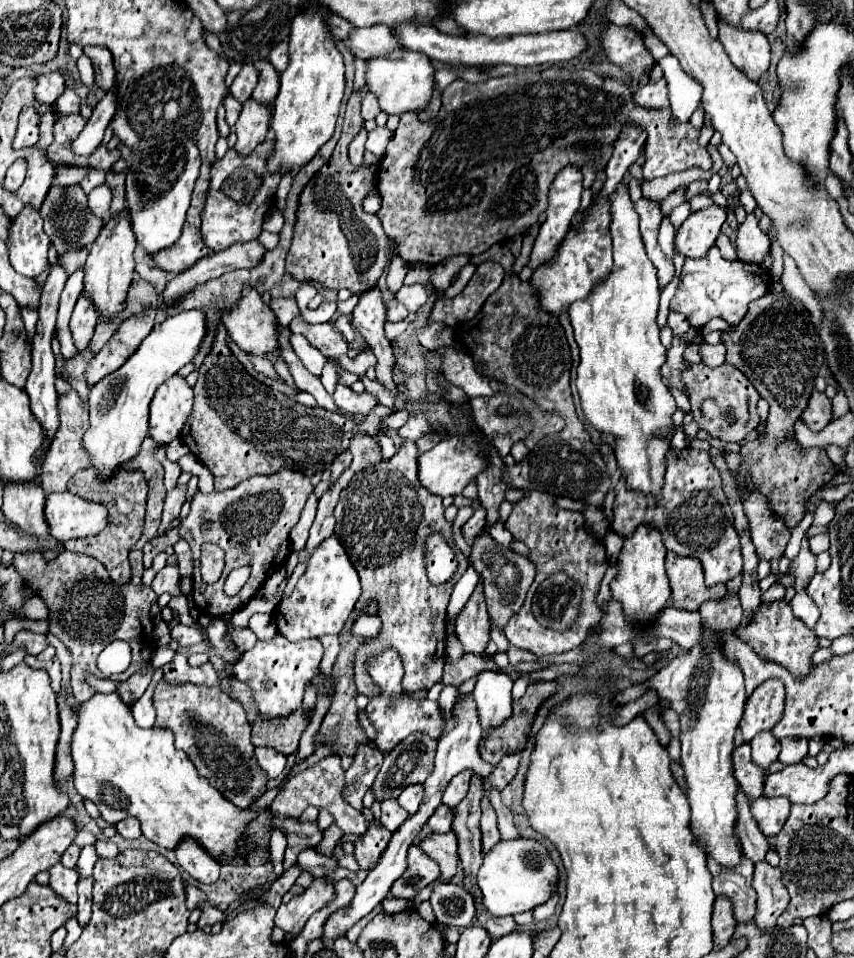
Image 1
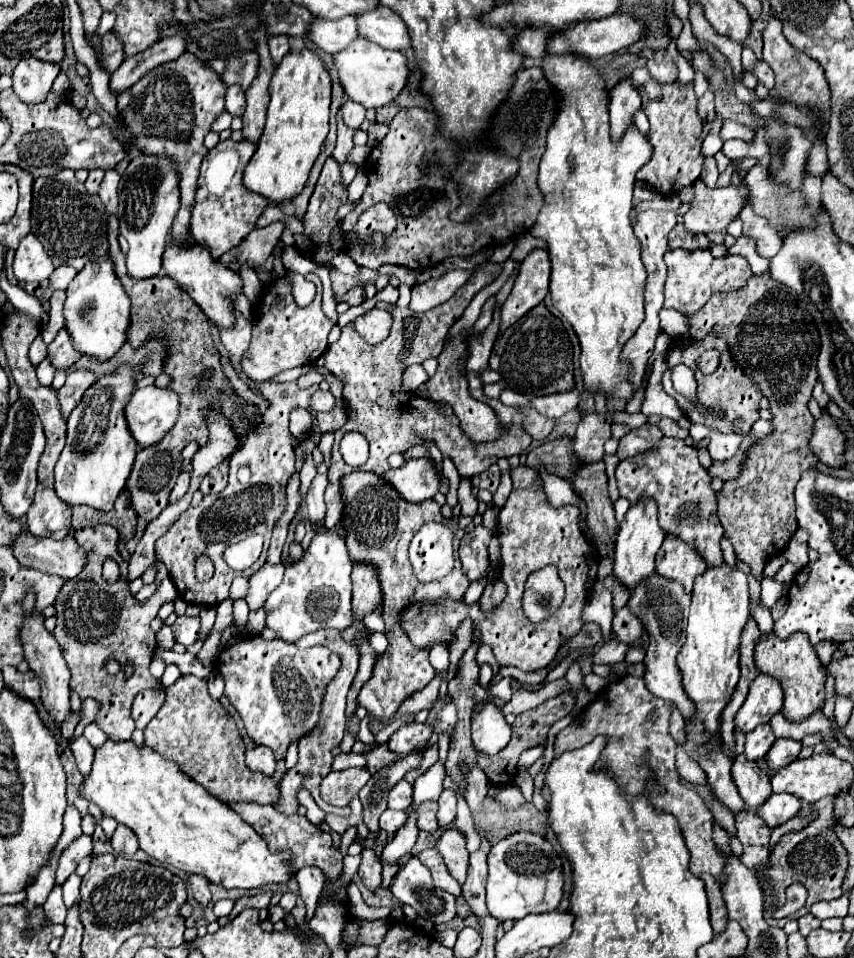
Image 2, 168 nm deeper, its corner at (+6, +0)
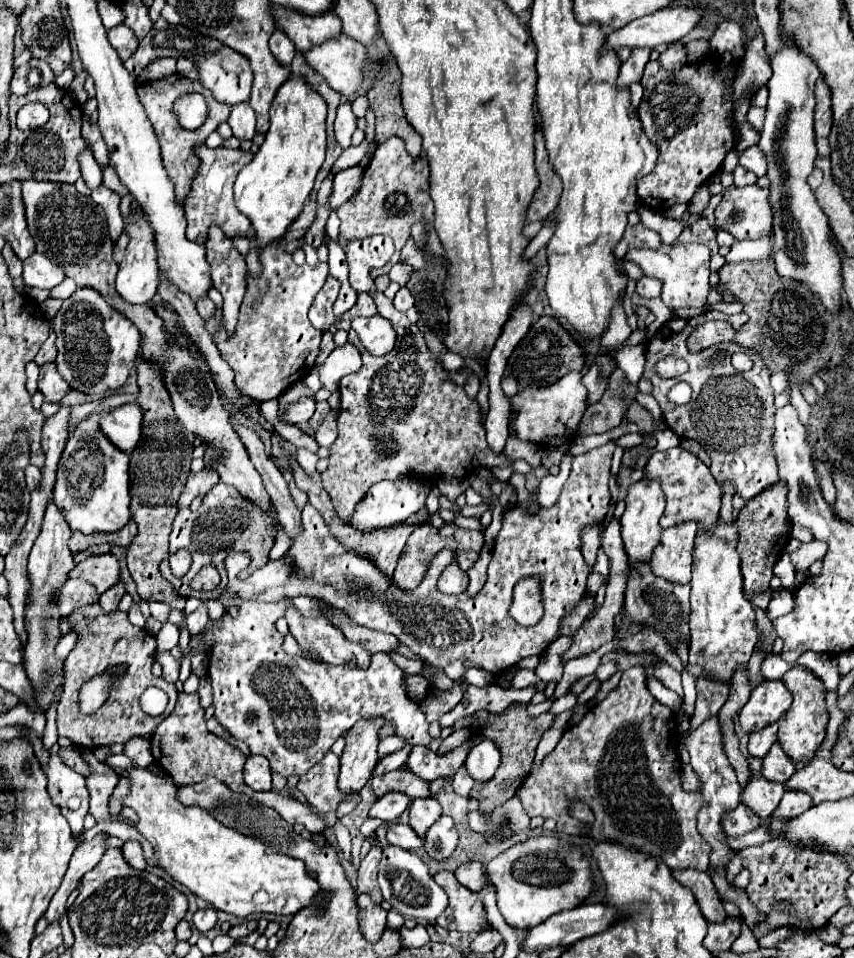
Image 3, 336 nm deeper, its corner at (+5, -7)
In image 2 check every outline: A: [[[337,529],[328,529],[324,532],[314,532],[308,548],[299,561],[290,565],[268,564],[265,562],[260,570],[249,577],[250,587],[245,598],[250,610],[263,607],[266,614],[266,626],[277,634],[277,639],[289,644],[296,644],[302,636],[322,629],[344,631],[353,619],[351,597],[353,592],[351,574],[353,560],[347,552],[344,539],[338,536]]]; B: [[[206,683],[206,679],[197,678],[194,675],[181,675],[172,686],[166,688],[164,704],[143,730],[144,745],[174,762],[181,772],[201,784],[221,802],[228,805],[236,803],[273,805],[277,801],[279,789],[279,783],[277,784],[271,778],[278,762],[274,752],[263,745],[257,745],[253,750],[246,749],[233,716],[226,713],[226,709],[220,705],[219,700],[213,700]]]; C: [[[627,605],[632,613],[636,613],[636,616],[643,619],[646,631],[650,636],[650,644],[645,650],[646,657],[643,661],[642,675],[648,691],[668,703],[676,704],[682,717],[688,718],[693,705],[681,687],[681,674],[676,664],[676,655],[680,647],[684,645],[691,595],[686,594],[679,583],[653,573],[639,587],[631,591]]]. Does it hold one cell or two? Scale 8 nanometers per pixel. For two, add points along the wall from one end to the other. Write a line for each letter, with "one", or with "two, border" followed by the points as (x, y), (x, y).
A: two, border (285, 565), (280, 583), (264, 600), (263, 606)
B: two, border (247, 750), (244, 753), (245, 763), (253, 770), (271, 776)
C: one

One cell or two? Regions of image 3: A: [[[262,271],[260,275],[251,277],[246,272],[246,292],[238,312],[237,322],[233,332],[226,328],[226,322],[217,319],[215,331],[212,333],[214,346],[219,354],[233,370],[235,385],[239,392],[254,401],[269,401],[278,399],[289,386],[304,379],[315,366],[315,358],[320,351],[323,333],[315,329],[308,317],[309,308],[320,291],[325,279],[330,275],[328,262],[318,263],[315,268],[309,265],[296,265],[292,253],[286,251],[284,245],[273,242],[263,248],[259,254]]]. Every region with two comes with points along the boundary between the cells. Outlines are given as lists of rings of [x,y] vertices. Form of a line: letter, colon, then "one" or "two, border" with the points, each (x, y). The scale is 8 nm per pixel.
A: one

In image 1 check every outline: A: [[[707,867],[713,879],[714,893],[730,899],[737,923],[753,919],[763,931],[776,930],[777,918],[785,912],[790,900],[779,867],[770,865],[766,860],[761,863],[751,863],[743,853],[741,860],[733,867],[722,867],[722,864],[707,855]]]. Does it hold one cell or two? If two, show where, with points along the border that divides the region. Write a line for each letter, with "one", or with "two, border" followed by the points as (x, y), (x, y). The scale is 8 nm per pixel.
A: two, border (755, 863), (752, 872), (752, 887), (756, 894), (753, 918)

